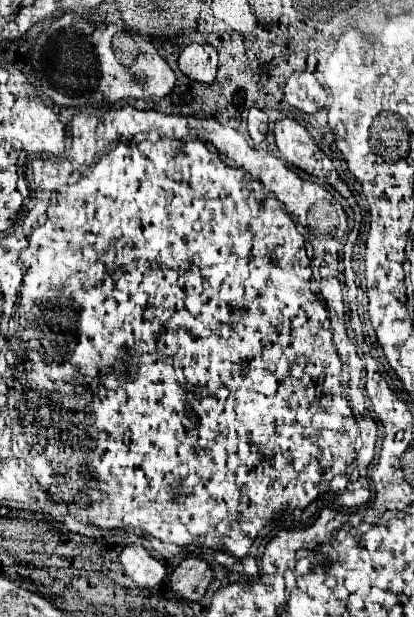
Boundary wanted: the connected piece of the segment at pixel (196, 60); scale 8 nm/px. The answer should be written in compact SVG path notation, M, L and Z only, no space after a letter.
M189 44L179 56L179 68L189 80L211 84L217 74L217 50L209 44Z

